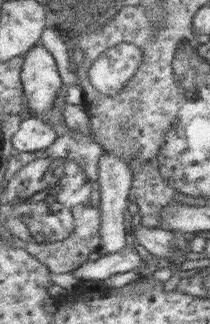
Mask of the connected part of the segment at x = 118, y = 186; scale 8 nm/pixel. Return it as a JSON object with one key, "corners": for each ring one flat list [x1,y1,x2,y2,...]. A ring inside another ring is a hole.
{"corners":[[105,152,98,162,98,184,100,184,101,246,100,256,120,252,126,248,126,211,131,202,129,196,133,187,133,168,116,153]]}

